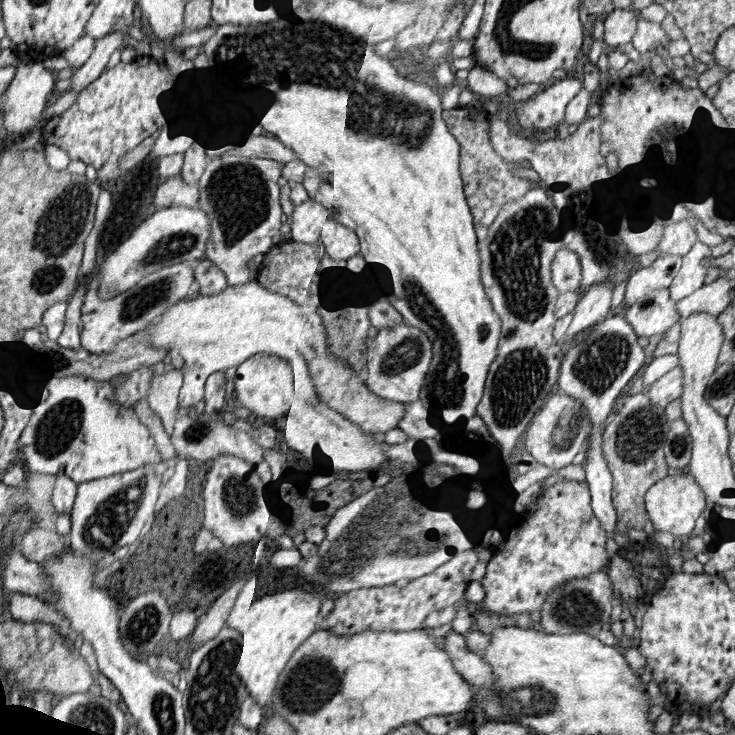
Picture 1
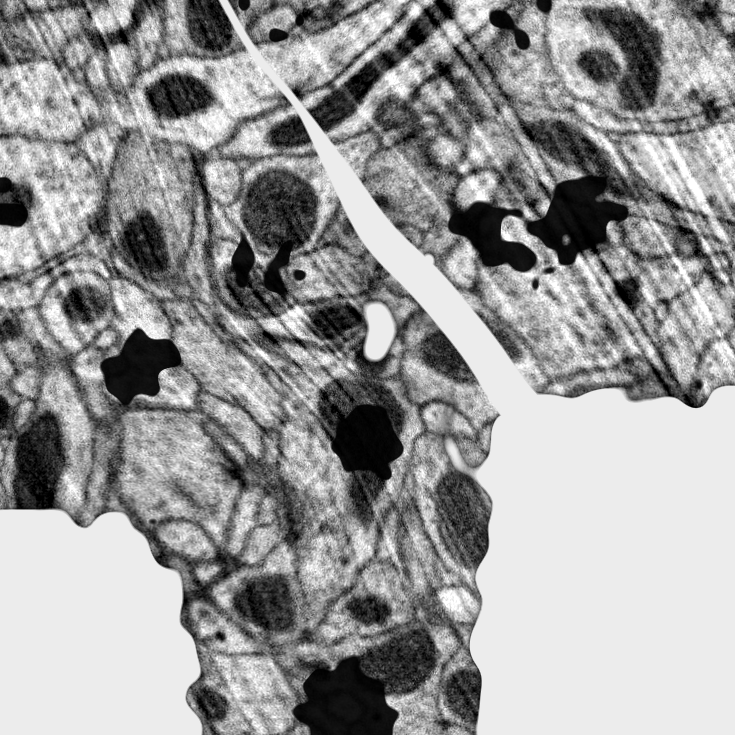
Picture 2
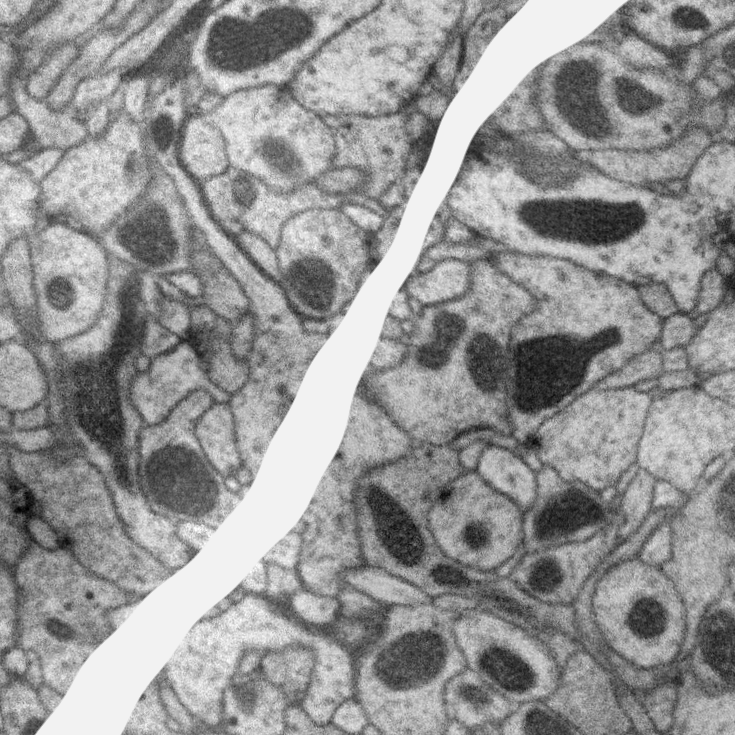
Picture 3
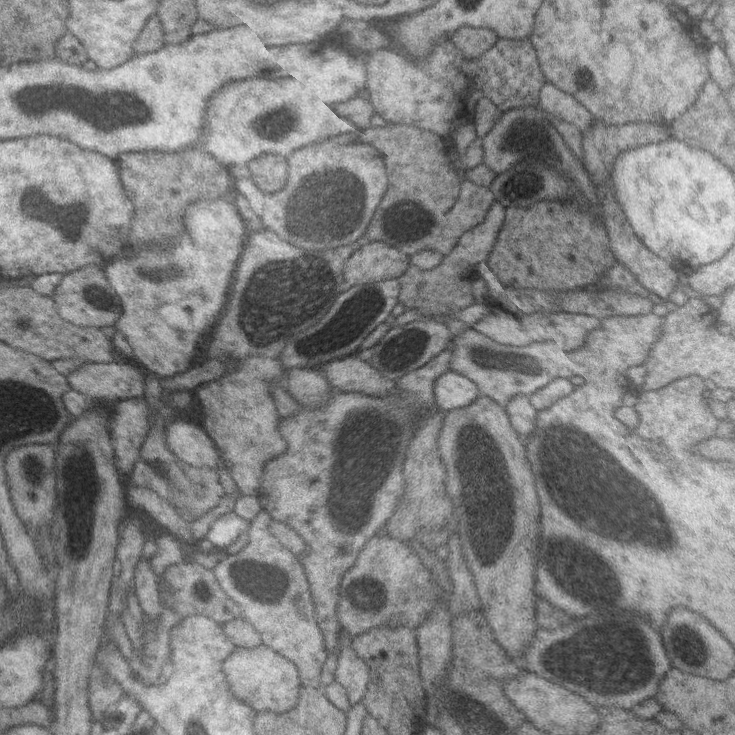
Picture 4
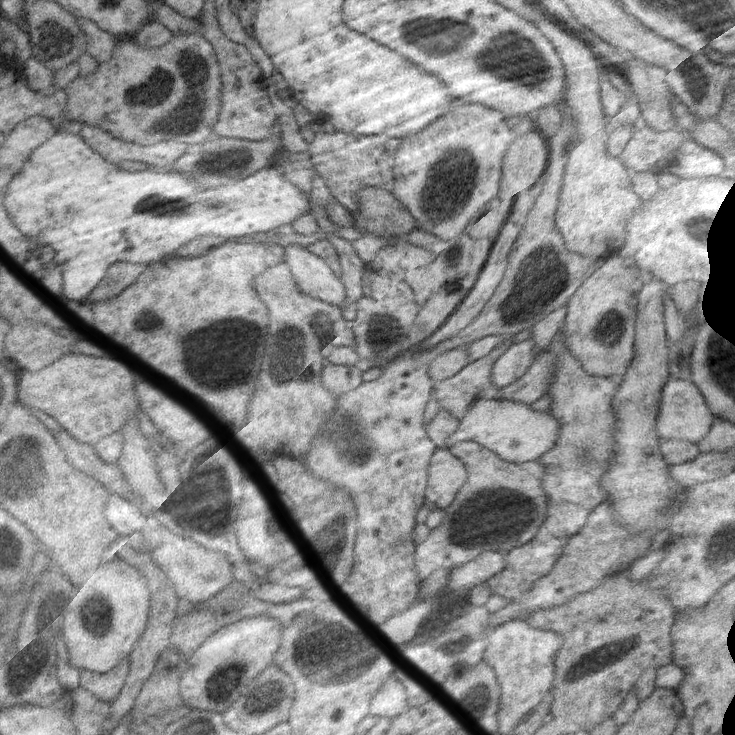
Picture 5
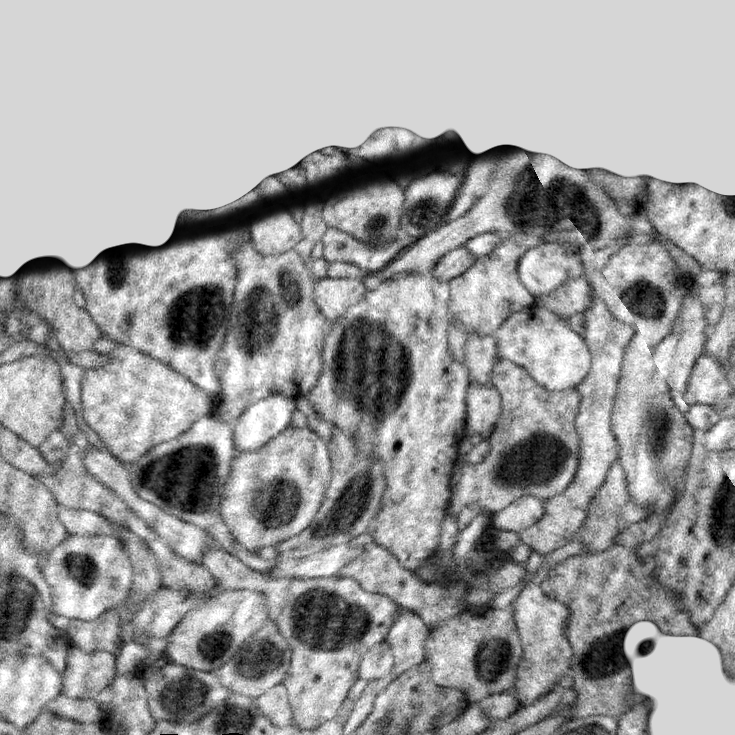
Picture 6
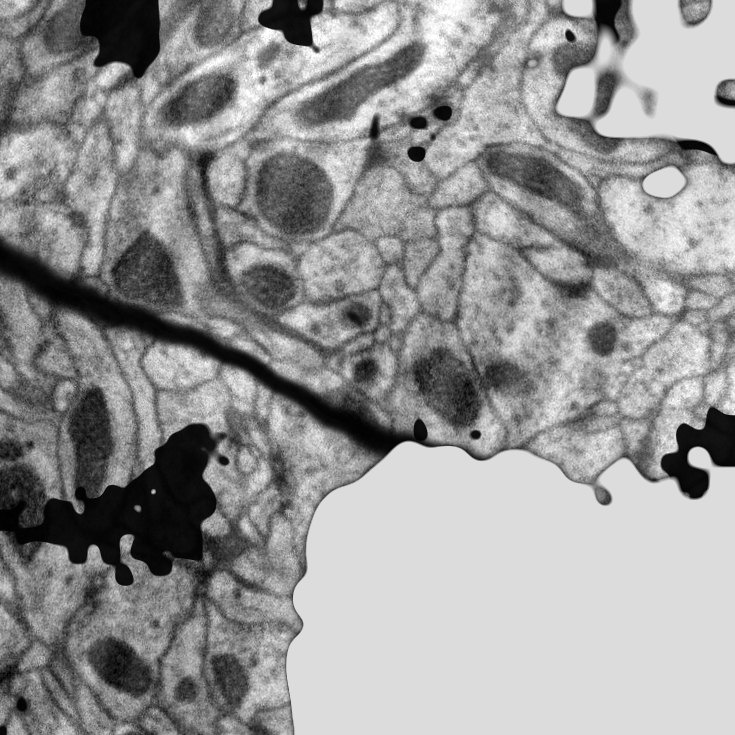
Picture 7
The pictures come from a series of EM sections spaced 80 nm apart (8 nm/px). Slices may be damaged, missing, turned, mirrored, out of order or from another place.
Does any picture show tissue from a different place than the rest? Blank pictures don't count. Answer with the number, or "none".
1

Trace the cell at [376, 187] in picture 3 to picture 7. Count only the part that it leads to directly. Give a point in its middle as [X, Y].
[399, 155]

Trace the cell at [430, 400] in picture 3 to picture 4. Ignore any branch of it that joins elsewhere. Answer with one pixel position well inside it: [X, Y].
[497, 369]

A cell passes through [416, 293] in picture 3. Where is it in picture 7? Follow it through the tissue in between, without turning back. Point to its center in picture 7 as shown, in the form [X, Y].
[439, 290]

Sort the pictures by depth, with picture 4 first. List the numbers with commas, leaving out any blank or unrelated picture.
4, 2, 7, 6, 5, 3

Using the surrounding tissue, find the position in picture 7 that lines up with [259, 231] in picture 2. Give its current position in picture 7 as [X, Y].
[275, 221]

